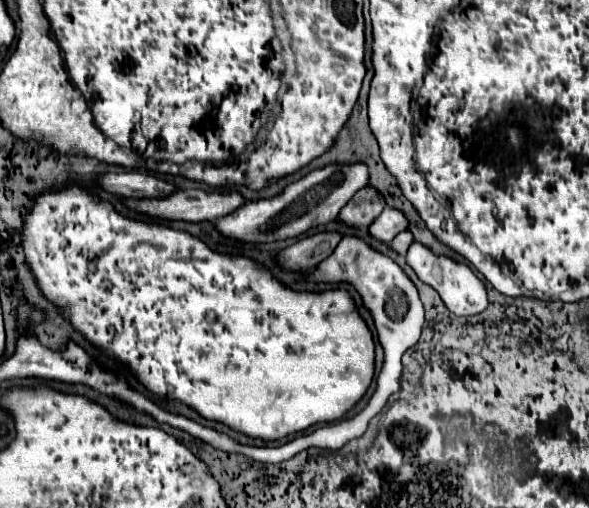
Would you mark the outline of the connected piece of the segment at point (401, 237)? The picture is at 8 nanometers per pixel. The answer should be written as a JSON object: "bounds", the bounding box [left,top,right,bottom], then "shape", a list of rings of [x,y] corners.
{"bounds":[391,231,413,255],"shape":[[[403,231],[403,233],[399,233],[399,235],[391,241],[391,247],[393,247],[399,255],[405,255],[411,243],[413,243],[413,235],[411,235],[411,231]]]}

